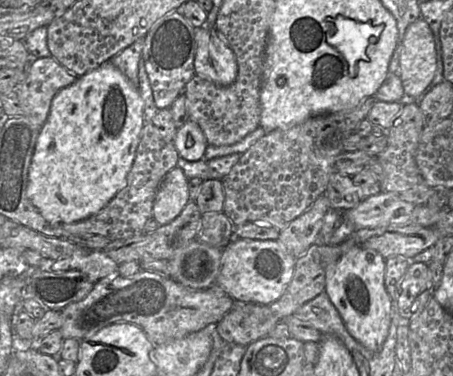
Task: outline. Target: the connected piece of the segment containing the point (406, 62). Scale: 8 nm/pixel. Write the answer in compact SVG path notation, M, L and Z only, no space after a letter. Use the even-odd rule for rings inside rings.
M421 17L406 30L400 42L398 75L406 96L419 98L430 86L437 69L434 34Z

